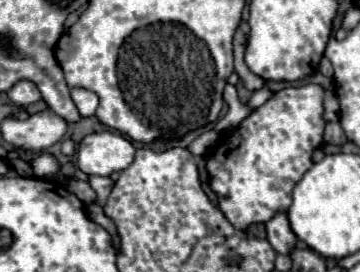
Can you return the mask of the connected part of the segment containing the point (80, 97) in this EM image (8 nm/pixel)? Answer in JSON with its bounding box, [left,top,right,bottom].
[71,88,99,116]

